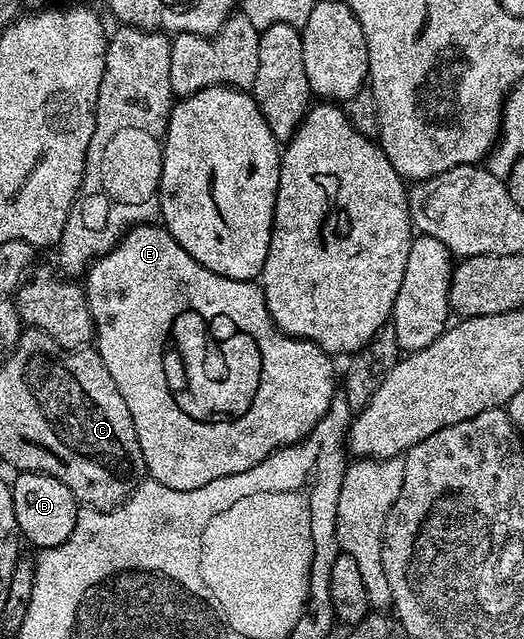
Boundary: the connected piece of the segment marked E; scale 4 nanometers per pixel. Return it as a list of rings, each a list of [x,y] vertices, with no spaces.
[[[161,224],[135,225],[128,230],[115,249],[99,257],[86,270],[84,292],[94,320],[96,348],[104,359],[104,367],[108,367],[108,375],[112,375],[120,395],[124,395],[128,411],[132,411],[132,423],[136,427],[136,439],[140,439],[140,451],[144,451],[147,474],[153,480],[164,483],[164,487],[192,491],[196,487],[204,487],[204,483],[212,483],[212,479],[240,475],[240,471],[248,471],[264,463],[264,459],[271,457],[278,449],[303,441],[330,410],[336,395],[331,354],[325,353],[316,343],[279,331],[266,306],[261,284],[228,279],[224,275],[216,275],[216,271],[208,271],[208,267],[196,263],[196,259],[192,259],[192,255],[188,255],[188,251],[184,251],[184,247],[180,247],[180,243],[176,243],[173,235]]]

